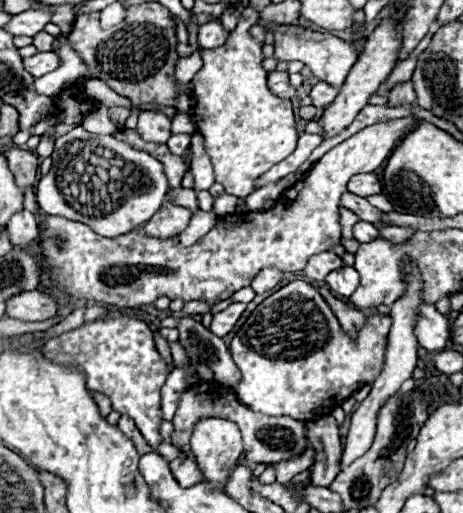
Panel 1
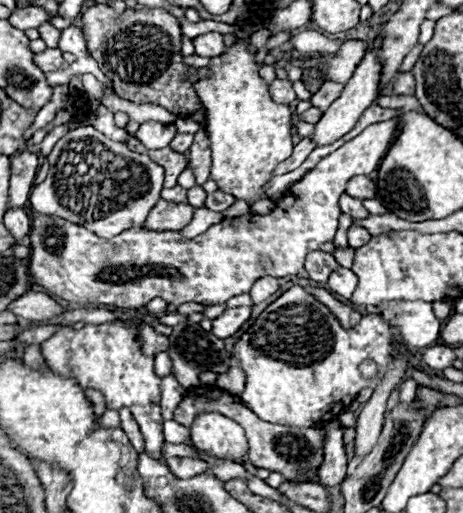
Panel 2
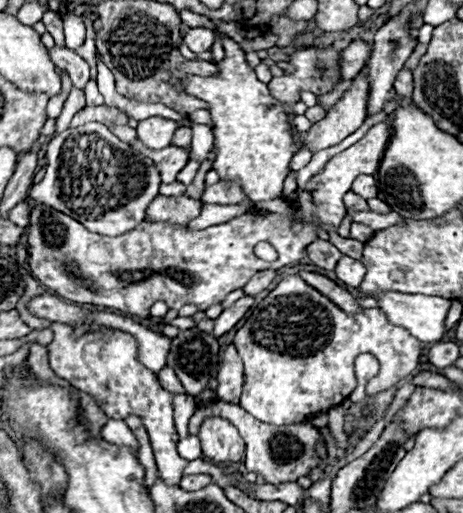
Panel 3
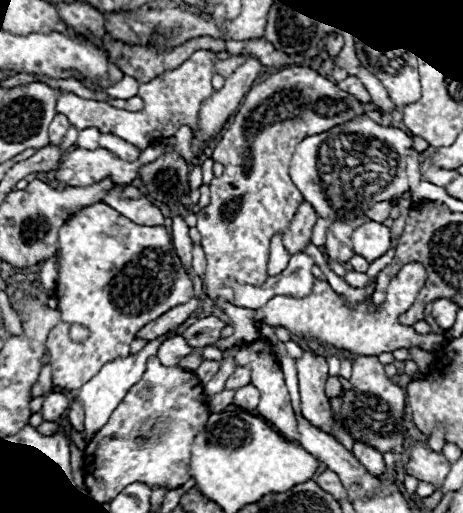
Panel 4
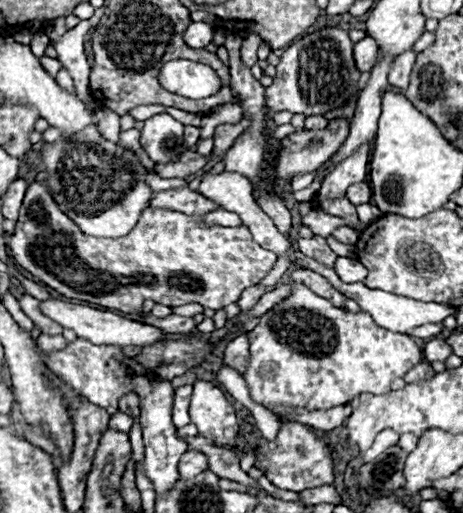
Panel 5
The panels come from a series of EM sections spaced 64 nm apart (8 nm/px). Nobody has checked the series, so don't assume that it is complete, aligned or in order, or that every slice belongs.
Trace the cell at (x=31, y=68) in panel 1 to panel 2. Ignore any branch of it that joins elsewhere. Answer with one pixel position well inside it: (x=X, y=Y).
(x=53, y=59)

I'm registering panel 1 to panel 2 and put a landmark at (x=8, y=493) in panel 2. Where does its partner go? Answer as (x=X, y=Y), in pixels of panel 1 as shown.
(x=7, y=493)

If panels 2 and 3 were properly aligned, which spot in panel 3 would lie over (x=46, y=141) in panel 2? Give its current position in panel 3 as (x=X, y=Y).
(x=49, y=136)

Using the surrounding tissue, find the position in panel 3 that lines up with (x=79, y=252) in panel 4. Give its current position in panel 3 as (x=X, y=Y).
(x=291, y=398)

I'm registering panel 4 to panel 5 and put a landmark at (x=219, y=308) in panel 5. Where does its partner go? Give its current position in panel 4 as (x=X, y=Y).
(x=196, y=220)

